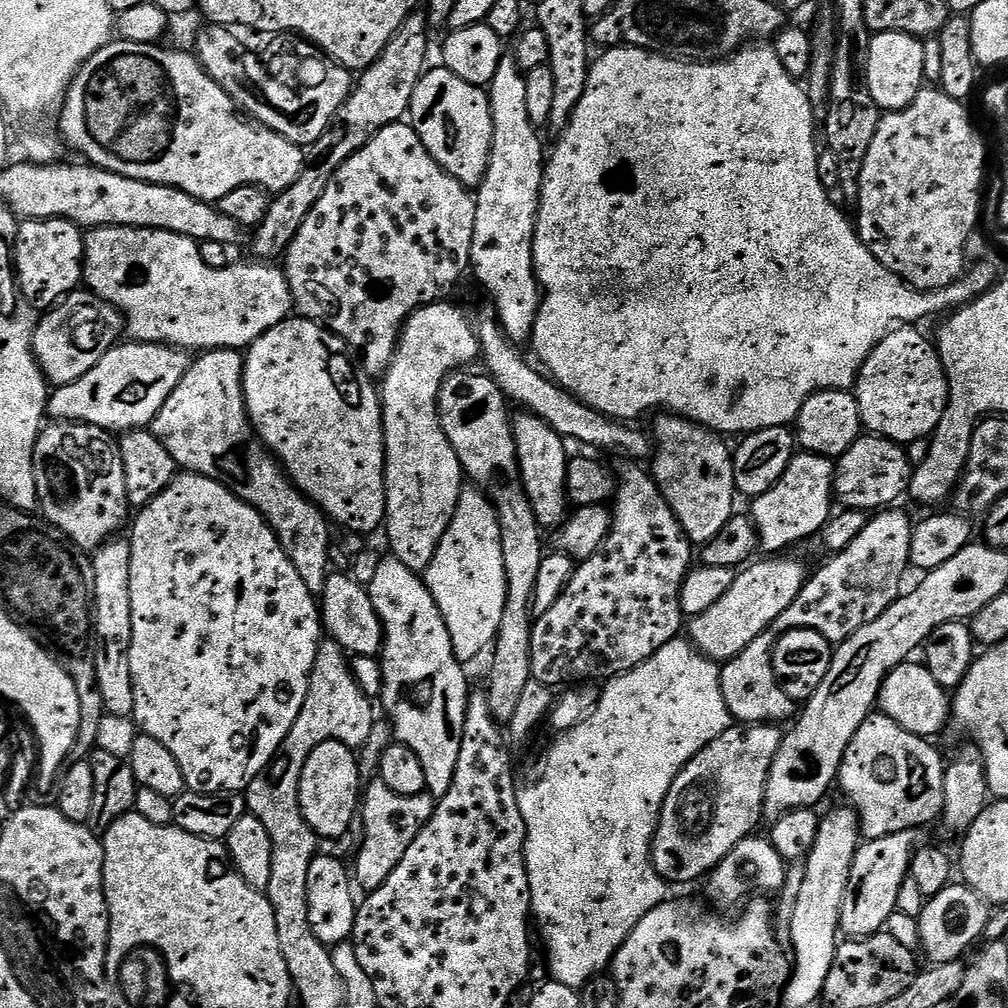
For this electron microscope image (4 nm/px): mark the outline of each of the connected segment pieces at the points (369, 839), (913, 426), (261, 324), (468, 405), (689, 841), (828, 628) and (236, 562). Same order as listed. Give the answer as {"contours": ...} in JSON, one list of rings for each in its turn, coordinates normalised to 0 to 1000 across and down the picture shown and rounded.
{"contours":[[[[376,772],[370,773],[370,778],[360,783],[361,838],[353,849],[351,873],[356,880],[357,877],[361,880],[362,886],[375,883],[383,875],[383,871],[391,867],[403,843],[407,843],[407,835],[411,835],[418,821],[423,820],[429,813],[433,800],[434,795],[424,785],[417,786],[414,790],[391,788],[391,784],[387,784],[387,780],[380,778]]],[[[909,323],[885,326],[861,353],[847,386],[854,422],[862,430],[878,433],[894,442],[922,436],[940,402],[940,376],[933,351],[928,340],[911,326]]],[[[93,226],[83,236],[82,281],[85,283],[86,289],[119,307],[119,312],[123,314],[126,332],[132,338],[141,341],[169,341],[172,345],[180,347],[191,347],[190,345],[198,345],[194,347],[213,347],[216,345],[242,347],[256,335],[260,335],[260,331],[264,331],[264,327],[268,327],[282,317],[287,316],[292,310],[288,284],[286,283],[286,277],[282,275],[281,265],[271,264],[266,260],[249,261],[234,262],[234,260],[230,260],[227,261],[225,266],[209,266],[204,264],[204,260],[200,260],[198,242],[195,239],[185,236],[181,232],[173,232],[165,228],[153,228],[152,226]]],[[[453,367],[441,377],[437,384],[437,422],[446,438],[450,442],[450,450],[454,450],[454,458],[459,464],[461,473],[468,476],[469,481],[475,482],[482,489],[488,501],[492,504],[492,513],[496,523],[498,534],[498,558],[502,562],[502,605],[498,605],[498,617],[494,621],[494,629],[487,644],[488,660],[484,663],[484,695],[486,696],[486,708],[497,720],[507,719],[510,707],[514,704],[514,696],[518,693],[518,685],[522,685],[528,674],[528,597],[531,582],[534,580],[534,569],[542,551],[538,525],[534,514],[530,514],[530,506],[526,502],[526,494],[516,476],[516,459],[512,453],[512,439],[508,430],[509,414],[504,413],[505,398],[495,383],[488,378],[488,374],[479,368]]],[[[769,717],[764,718],[748,718],[745,720],[727,720],[721,722],[712,733],[708,736],[704,736],[700,739],[688,751],[688,753],[682,758],[681,761],[673,768],[673,772],[669,772],[669,776],[665,780],[665,784],[661,788],[659,793],[659,799],[655,805],[655,814],[651,820],[651,830],[647,832],[647,858],[653,863],[653,867],[664,878],[670,879],[670,877],[683,877],[686,873],[690,873],[701,870],[705,866],[707,861],[711,861],[714,856],[720,851],[720,847],[724,847],[724,843],[728,843],[728,839],[732,839],[732,835],[739,832],[750,821],[750,816],[753,815],[754,810],[759,809],[758,805],[758,789],[760,788],[760,776],[762,775],[762,769],[764,768],[764,760],[768,756],[768,752],[772,748],[772,744],[776,740],[778,735],[778,726],[775,725]]],[[[873,506],[868,509],[869,512],[860,517],[851,534],[839,542],[839,546],[828,549],[819,560],[815,561],[810,568],[803,570],[799,574],[796,585],[784,601],[774,612],[762,622],[762,643],[766,647],[776,629],[780,629],[789,623],[806,623],[815,633],[819,633],[826,641],[835,638],[843,629],[851,629],[859,617],[867,617],[871,609],[878,607],[885,598],[895,590],[893,578],[897,575],[897,566],[903,563],[903,538],[905,537],[905,526],[907,516],[904,516],[897,508],[885,508],[889,506]]],[[[193,470],[176,471],[175,475],[171,477],[171,480],[165,482],[165,486],[161,490],[157,490],[157,494],[153,494],[146,502],[134,509],[133,515],[129,520],[130,524],[129,621],[131,622],[131,632],[129,633],[129,673],[133,677],[134,717],[141,723],[142,729],[157,732],[157,736],[161,736],[161,740],[165,740],[165,744],[169,744],[169,748],[173,748],[173,756],[177,756],[177,760],[181,764],[186,785],[217,786],[219,788],[225,788],[227,786],[241,787],[246,779],[269,758],[270,753],[274,750],[274,745],[280,740],[284,728],[288,728],[288,724],[300,704],[300,696],[304,696],[306,678],[310,672],[310,662],[313,656],[313,646],[319,634],[319,607],[315,602],[314,592],[308,585],[304,585],[304,577],[300,577],[300,569],[296,569],[296,565],[292,565],[292,558],[284,550],[284,546],[280,546],[280,542],[276,538],[272,526],[266,521],[266,517],[262,515],[262,512],[256,510],[256,506],[252,506],[244,498],[240,498],[226,483],[219,480],[217,476],[209,476],[203,472],[195,472]]]]}

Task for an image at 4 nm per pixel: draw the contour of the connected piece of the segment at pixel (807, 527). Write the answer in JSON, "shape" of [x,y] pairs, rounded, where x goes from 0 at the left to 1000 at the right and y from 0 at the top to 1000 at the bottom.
{"shape":[[[795,447],[787,451],[784,462],[776,474],[760,490],[745,497],[744,511],[754,531],[754,544],[762,550],[778,550],[781,544],[802,536],[813,529],[826,511],[827,489],[825,476],[829,473],[829,461],[820,452],[809,452]]]}

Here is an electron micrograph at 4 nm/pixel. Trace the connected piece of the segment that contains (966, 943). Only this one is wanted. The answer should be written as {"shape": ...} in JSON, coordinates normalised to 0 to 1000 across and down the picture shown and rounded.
{"shape":[[[945,875],[937,882],[936,886],[926,889],[918,896],[915,907],[911,910],[913,914],[913,939],[916,947],[921,947],[925,951],[926,957],[941,956],[955,949],[955,944],[967,935],[971,929],[975,930],[980,923],[980,911],[982,908],[982,898],[980,894],[973,891],[966,882],[960,880],[955,875]]]}

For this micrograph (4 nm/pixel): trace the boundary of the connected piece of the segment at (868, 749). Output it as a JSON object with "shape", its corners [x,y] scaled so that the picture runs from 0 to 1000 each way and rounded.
{"shape":[[[869,704],[851,720],[851,728],[843,732],[843,740],[839,740],[837,754],[833,758],[831,782],[837,785],[840,797],[849,806],[853,813],[853,823],[858,834],[879,831],[883,827],[905,825],[916,817],[925,817],[934,813],[937,804],[937,764],[938,754],[933,751],[924,733],[903,728],[903,724],[895,724],[887,712],[878,710]]]}

